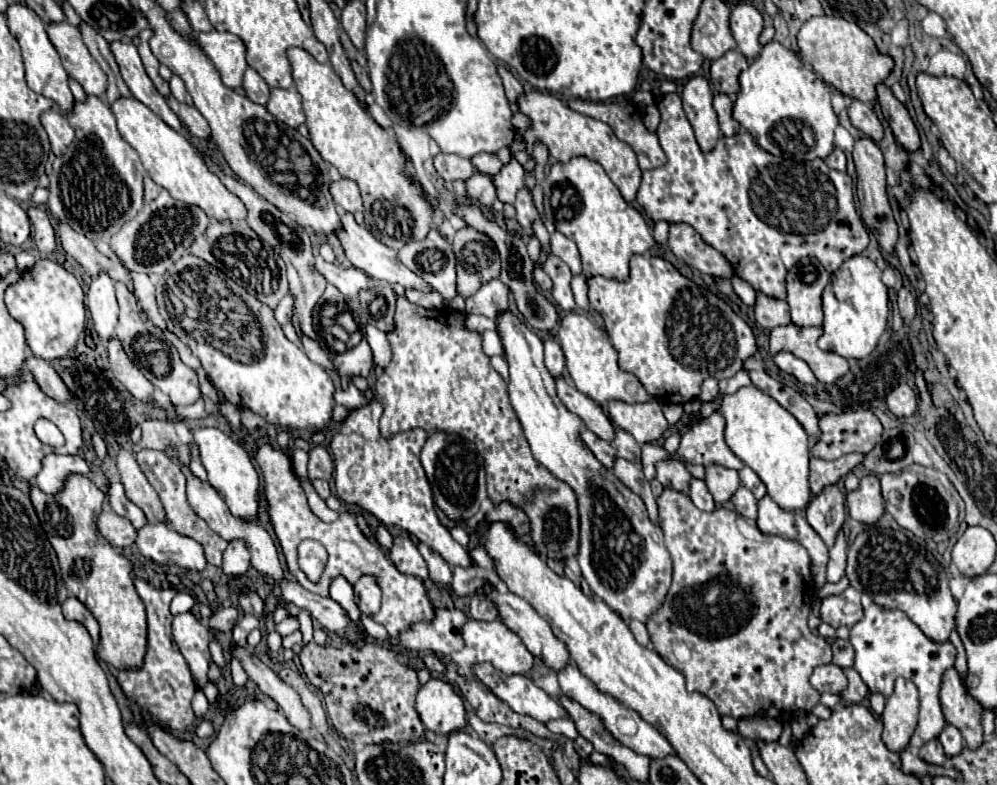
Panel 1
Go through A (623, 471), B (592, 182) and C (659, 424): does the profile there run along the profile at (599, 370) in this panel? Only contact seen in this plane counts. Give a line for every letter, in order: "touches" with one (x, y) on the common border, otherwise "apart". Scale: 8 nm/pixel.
A: apart
B: touches (584, 311)
C: touches (628, 402)

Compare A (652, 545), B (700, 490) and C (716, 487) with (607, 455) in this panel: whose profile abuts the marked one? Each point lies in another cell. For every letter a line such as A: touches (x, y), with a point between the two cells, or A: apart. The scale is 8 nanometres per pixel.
A: touches (592, 452)
B: apart
C: apart

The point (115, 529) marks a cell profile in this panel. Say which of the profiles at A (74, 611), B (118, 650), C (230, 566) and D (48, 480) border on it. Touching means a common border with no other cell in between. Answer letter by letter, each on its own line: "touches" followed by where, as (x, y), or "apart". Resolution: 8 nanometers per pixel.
A: apart
B: touches (100, 532)
C: apart
D: apart

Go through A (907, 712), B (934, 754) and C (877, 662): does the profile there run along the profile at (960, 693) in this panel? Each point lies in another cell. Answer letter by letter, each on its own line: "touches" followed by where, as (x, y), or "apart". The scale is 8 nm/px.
A: apart
B: apart
C: touches (939, 695)

